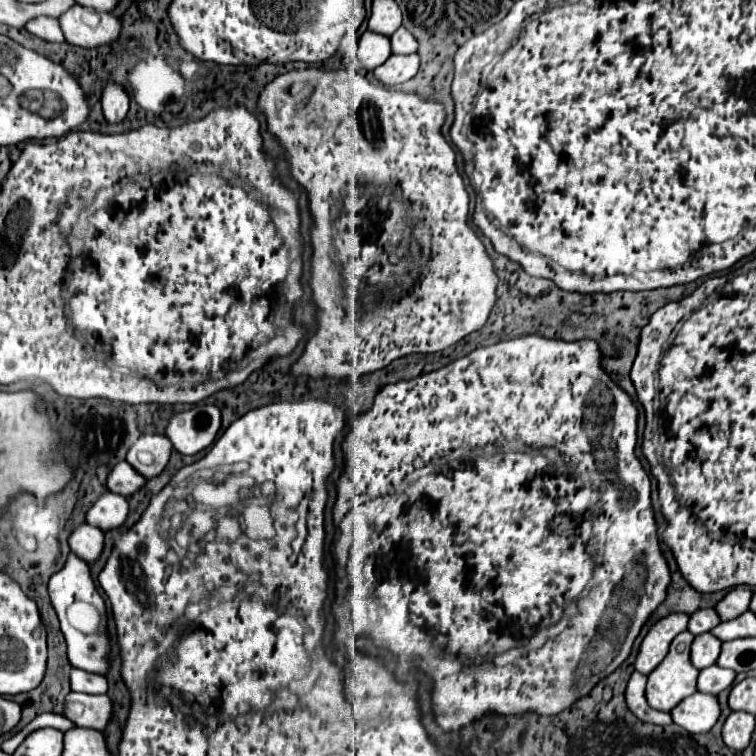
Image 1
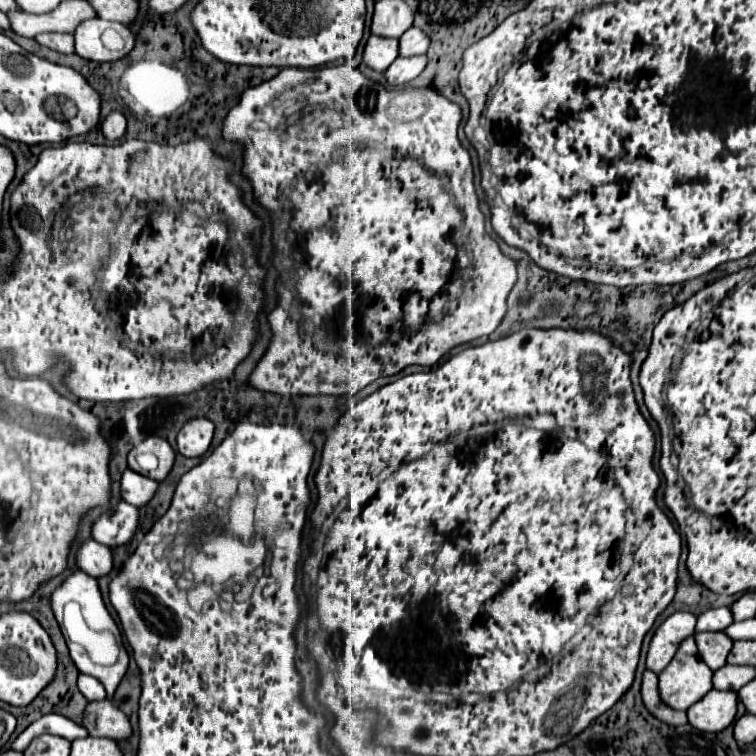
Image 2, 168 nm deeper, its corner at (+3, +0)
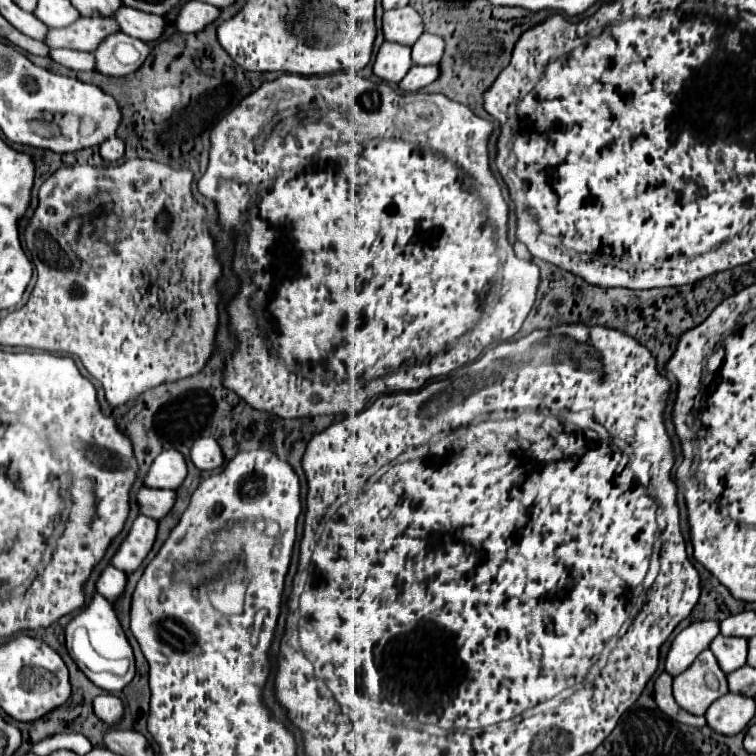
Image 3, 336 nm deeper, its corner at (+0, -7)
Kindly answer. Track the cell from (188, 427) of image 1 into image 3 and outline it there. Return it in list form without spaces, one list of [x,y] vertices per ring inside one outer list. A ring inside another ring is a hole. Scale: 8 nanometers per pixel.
[[[212,437],[196,439],[192,445],[192,451],[190,451],[190,457],[192,457],[192,463],[204,471],[218,469],[224,463],[224,455]]]

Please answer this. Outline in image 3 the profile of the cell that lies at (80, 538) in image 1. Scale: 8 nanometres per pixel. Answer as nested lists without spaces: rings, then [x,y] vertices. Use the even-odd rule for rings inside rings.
[[[106,567],[100,575],[100,579],[96,581],[96,589],[98,593],[108,599],[110,603],[114,603],[122,593],[124,593],[124,587],[126,587],[126,575],[122,571],[118,571],[116,567]]]

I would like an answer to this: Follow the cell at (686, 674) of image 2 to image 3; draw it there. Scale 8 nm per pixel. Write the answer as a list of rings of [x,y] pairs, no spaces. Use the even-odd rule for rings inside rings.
[[[710,649],[702,651],[684,673],[674,677],[674,699],[682,709],[686,709],[692,715],[704,715],[706,709],[726,693],[726,673],[720,669]],[[708,675],[714,675],[718,679],[718,689],[712,689],[708,685]]]

